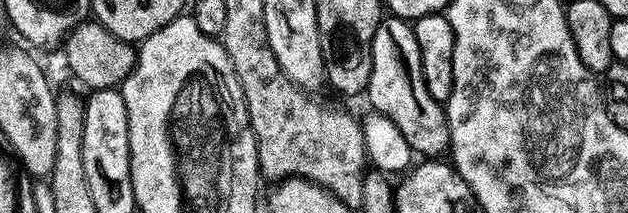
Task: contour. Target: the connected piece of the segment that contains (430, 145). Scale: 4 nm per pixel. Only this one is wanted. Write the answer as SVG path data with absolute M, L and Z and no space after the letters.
M382 16L375 31L368 97L372 108L390 117L418 154L425 153L421 155L433 159L448 150L449 120L445 117L445 106L433 98L431 91L427 91L419 43L415 43L412 24L403 17Z

